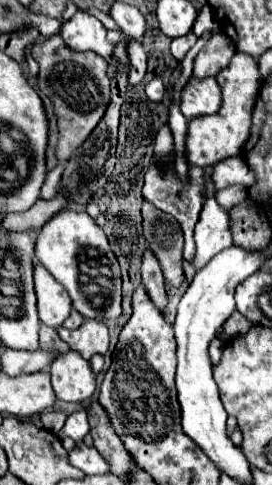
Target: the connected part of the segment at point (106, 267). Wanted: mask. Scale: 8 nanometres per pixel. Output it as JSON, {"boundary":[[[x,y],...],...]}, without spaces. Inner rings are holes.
{"boundary":[[[60,211],[36,235],[36,257],[50,275],[64,285],[74,309],[96,321],[118,319],[122,315],[120,265],[112,253],[106,233],[86,211]]]}

